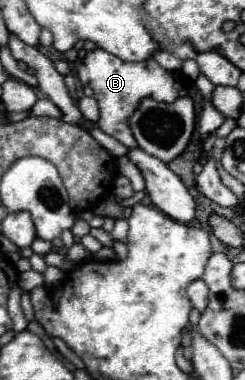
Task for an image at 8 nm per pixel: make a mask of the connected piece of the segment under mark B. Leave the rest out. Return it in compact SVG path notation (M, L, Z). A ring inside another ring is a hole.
M95 49L95 51L87 53L83 59L77 59L75 67L77 67L77 75L79 75L81 83L89 85L95 91L95 99L99 103L99 113L101 113L97 127L103 133L121 141L125 147L137 147L133 133L127 125L127 119L137 109L137 105L143 97L153 97L155 101L173 103L177 97L187 93L185 81L179 79L177 75L173 75L171 71L165 71L163 67L159 67L153 59L147 59L141 63L127 63L103 49Z

